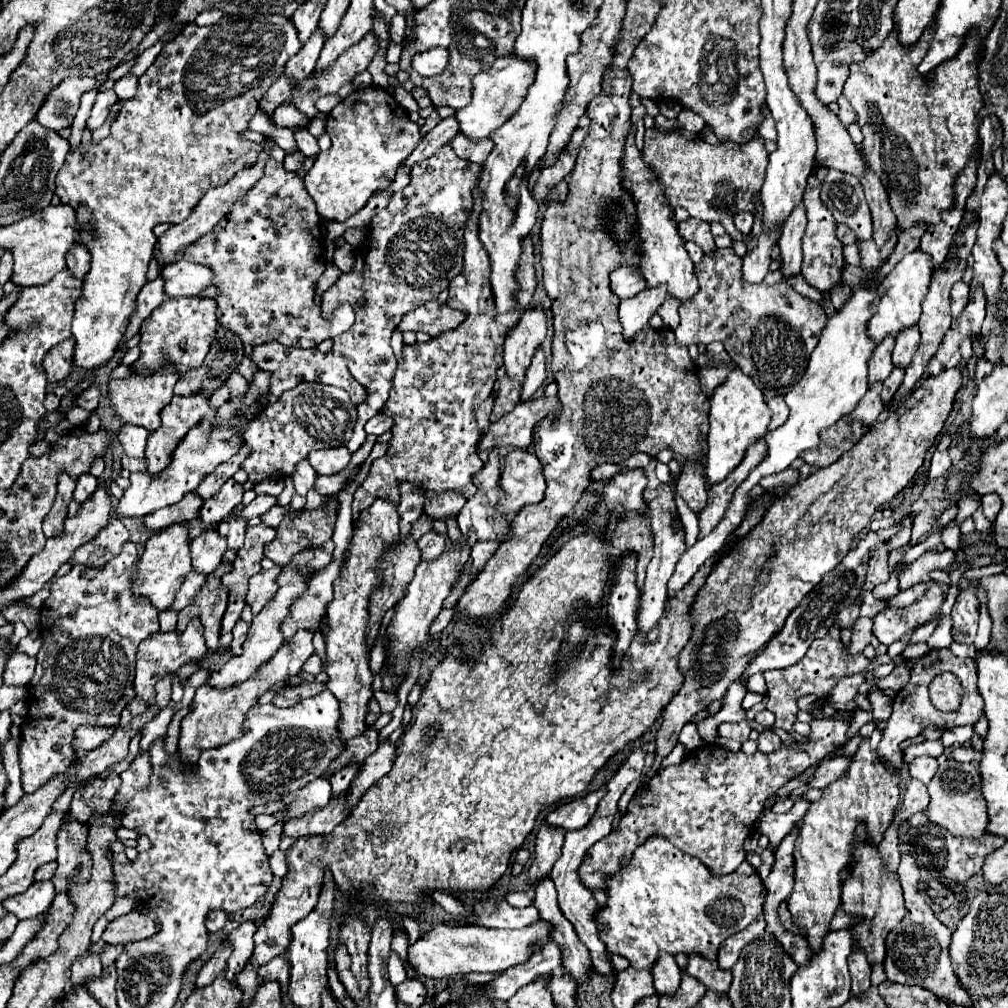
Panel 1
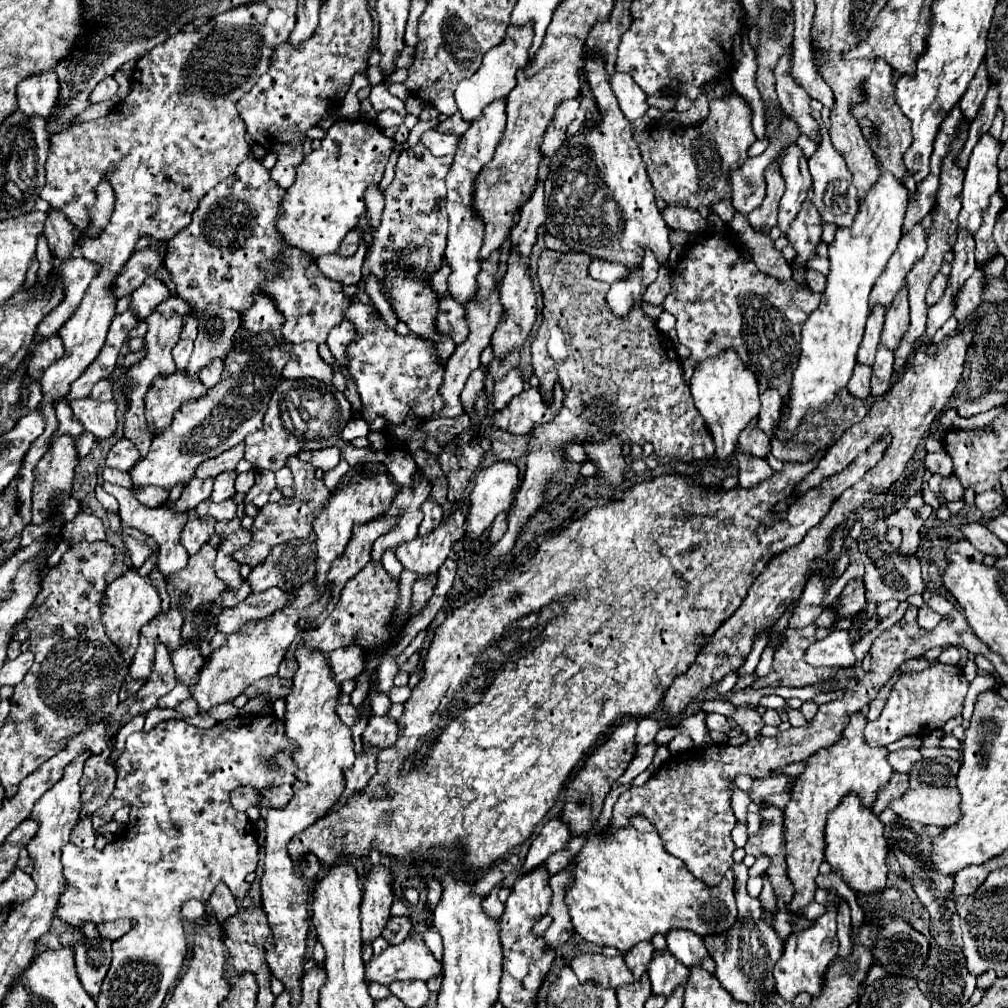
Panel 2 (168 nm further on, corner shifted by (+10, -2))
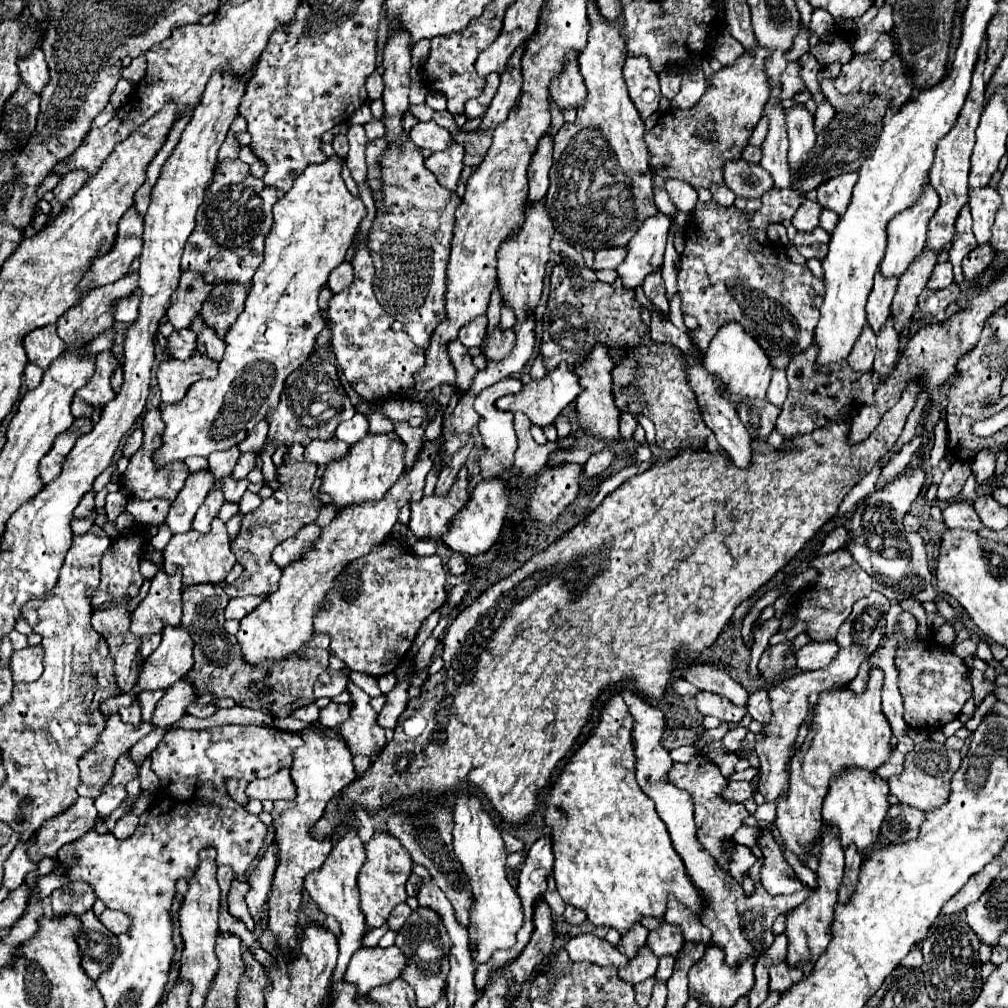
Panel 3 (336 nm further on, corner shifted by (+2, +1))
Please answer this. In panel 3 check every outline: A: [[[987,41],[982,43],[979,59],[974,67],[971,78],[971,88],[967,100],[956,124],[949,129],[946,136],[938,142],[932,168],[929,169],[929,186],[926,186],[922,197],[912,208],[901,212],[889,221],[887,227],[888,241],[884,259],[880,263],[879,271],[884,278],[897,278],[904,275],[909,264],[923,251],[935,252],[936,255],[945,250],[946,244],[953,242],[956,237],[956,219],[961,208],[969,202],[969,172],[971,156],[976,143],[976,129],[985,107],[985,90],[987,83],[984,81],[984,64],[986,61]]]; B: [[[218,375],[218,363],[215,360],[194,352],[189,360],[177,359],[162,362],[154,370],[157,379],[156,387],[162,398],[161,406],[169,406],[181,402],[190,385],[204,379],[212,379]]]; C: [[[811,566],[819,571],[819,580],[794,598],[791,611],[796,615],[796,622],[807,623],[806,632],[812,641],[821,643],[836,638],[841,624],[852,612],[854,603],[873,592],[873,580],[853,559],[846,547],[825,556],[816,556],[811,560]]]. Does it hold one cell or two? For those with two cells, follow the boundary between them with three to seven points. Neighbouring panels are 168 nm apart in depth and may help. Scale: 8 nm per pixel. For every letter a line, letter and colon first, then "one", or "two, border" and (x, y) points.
A: two, border (929, 185), (938, 197), (938, 207), (928, 221), (923, 250)
B: one
C: one

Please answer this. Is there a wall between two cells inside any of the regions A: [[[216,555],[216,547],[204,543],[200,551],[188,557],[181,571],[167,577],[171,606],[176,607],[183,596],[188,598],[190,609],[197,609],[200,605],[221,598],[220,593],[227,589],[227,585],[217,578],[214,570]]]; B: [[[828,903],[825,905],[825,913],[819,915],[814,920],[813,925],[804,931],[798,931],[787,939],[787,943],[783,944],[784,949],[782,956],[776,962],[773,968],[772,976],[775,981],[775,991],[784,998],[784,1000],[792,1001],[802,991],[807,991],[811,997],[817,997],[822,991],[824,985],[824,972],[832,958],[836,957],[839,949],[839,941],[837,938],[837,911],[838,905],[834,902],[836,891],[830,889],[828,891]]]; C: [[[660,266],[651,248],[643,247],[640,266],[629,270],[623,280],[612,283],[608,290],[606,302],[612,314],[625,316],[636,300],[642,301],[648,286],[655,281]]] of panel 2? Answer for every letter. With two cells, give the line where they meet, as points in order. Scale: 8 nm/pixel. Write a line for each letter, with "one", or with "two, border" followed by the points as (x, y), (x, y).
A: one
B: one
C: one

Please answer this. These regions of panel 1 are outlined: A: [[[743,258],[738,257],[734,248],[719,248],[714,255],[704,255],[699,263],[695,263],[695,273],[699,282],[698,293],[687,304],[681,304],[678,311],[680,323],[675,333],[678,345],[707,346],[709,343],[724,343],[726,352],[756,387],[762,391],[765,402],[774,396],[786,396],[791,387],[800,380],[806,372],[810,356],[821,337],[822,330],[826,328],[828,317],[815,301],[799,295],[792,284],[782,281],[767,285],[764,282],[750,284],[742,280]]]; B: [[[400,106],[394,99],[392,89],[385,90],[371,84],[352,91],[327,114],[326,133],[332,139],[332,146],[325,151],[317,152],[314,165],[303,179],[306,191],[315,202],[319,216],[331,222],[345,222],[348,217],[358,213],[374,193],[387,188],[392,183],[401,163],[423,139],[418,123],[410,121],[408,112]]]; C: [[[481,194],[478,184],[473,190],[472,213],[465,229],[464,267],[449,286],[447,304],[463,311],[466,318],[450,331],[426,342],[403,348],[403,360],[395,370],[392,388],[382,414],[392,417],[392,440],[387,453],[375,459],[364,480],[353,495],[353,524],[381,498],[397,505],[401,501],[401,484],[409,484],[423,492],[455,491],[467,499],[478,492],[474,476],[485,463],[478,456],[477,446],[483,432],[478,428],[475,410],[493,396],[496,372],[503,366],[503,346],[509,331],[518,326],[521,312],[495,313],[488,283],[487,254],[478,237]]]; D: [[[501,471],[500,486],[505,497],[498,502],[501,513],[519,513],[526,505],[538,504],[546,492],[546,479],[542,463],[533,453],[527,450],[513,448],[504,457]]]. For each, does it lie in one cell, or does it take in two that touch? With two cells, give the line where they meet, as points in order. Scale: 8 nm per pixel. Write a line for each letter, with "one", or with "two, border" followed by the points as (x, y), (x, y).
A: one
B: one
C: one
D: one

